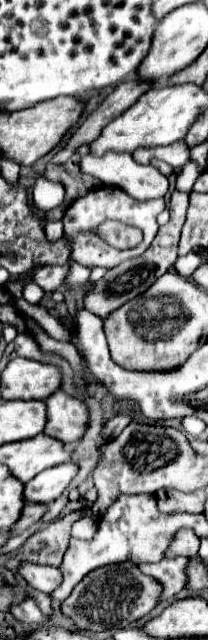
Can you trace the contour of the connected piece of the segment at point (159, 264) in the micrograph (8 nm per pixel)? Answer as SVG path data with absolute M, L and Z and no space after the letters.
M173 191L171 201L169 201L169 213L171 213L169 223L163 225L163 227L159 227L159 231L157 231L153 243L149 245L149 249L147 249L143 255L139 255L139 257L135 257L135 259L129 259L129 261L125 261L125 263L121 263L121 265L117 265L117 267L111 269L101 281L97 281L97 283L93 285L93 289L91 289L91 291L87 293L87 297L85 297L85 307L87 307L91 313L95 313L95 315L99 315L101 319L105 319L111 311L119 309L123 303L127 303L127 301L131 301L133 297L145 293L145 291L153 285L153 281L155 281L157 277L161 277L163 273L167 273L167 271L173 267L173 263L177 261L177 243L179 243L179 235L181 235L181 227L183 227L183 221L185 221L187 207L189 207L189 193Z

